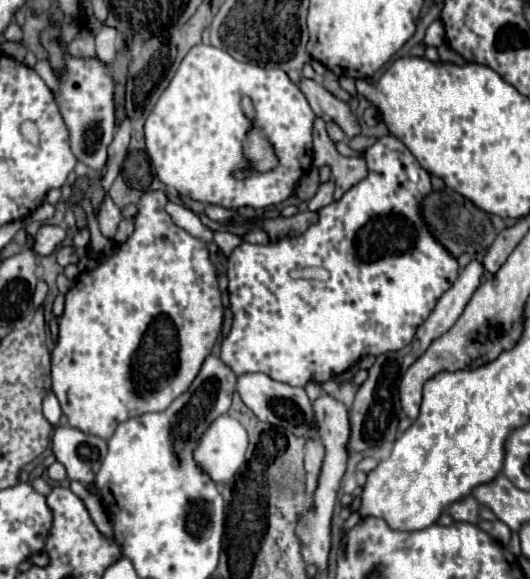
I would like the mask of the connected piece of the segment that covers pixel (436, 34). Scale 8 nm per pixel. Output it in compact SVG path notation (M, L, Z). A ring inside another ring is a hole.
M437 18L429 25L429 29L427 29L427 33L425 33L425 45L439 47L443 41L445 41L444 25L441 19Z

